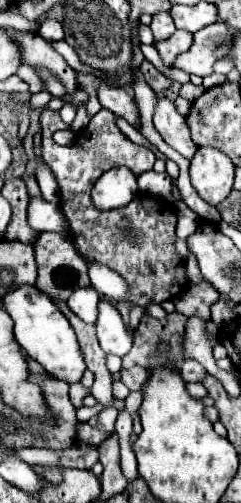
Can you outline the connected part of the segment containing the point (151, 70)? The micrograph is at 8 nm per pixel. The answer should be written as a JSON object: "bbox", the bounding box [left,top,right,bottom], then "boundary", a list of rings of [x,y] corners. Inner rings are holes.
{"bbox":[141,61,173,95],"boundary":[[[143,61],[141,63],[141,73],[143,73],[143,77],[145,77],[145,81],[149,83],[149,87],[159,95],[159,93],[163,93],[163,91],[167,91],[173,83],[171,83],[171,79],[167,79],[165,75],[161,75],[149,61]]]}

